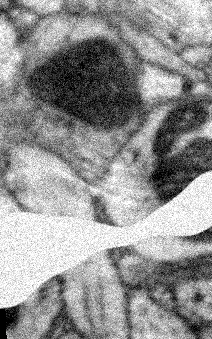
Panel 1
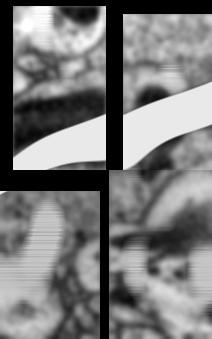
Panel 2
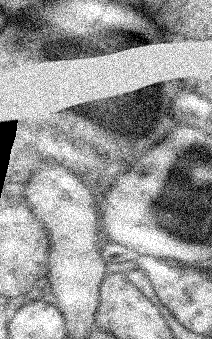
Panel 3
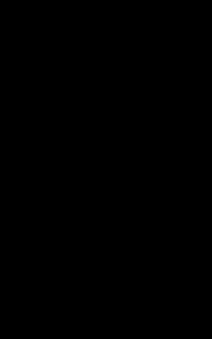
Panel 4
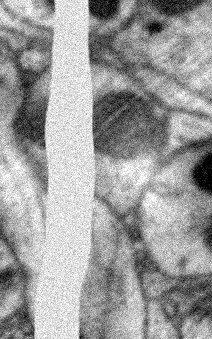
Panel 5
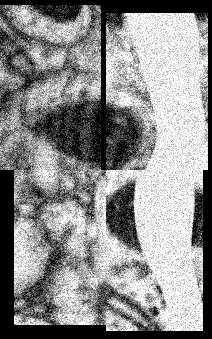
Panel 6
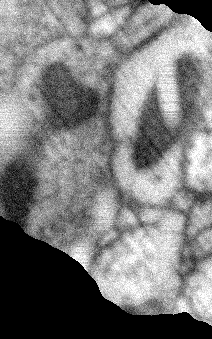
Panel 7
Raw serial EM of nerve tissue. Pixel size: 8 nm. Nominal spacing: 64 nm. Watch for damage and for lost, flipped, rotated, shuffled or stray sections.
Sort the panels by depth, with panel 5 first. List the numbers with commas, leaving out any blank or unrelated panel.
5, 1, 3, 6, 7, 2

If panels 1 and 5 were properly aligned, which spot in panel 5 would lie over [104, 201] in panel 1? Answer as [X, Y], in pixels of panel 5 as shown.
[138, 235]

